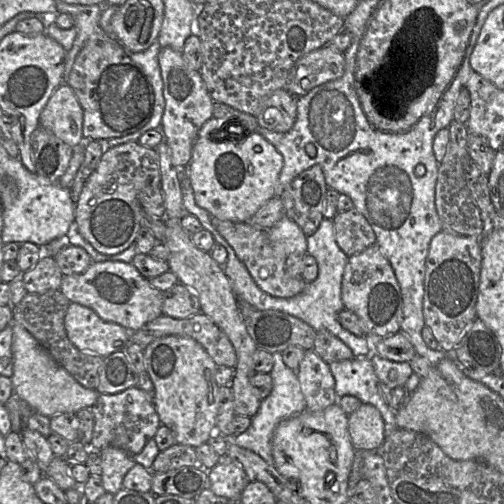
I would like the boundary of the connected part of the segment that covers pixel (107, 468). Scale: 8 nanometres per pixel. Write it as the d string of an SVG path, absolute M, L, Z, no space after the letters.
M108 446L99 451L102 463L102 483L105 491L116 494L121 490L126 473L136 464L133 455Z

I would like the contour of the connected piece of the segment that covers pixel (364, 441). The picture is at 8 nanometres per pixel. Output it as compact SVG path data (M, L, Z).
M364 403L348 416L348 432L356 451L376 452L386 438L381 413Z

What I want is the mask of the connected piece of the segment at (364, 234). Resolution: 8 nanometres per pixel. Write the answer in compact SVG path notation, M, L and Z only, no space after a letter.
M356 208L337 212L332 220L336 242L348 257L376 243L371 225Z

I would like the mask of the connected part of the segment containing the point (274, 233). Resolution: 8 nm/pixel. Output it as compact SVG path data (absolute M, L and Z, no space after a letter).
M287 216L267 230L270 244L277 255L286 259L289 254L307 253L307 237L302 229Z

